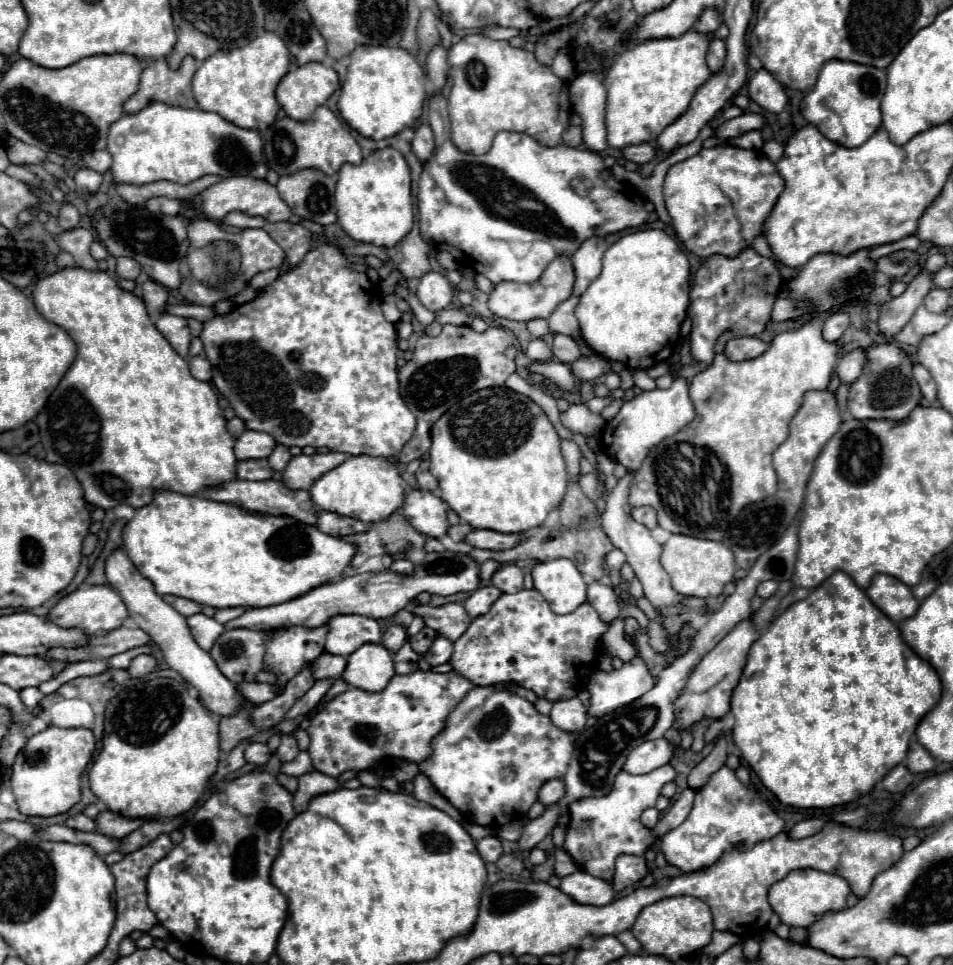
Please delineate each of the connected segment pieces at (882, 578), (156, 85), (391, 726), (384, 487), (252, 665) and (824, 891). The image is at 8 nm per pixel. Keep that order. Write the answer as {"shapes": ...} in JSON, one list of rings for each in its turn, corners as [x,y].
{"shapes":[[[[876,574],[870,588],[866,590],[866,594],[894,622],[906,620],[916,614],[918,602],[916,602],[910,586],[902,584],[894,576]]],[[[186,56],[178,70],[170,70],[168,62],[164,58],[152,62],[148,68],[144,68],[140,76],[140,86],[136,94],[132,94],[124,110],[126,112],[140,112],[150,102],[164,102],[172,106],[182,108],[194,108],[196,100],[192,96],[192,76],[198,68],[198,62],[192,56]]],[[[416,670],[406,676],[396,674],[380,692],[348,688],[346,692],[338,694],[328,704],[318,708],[316,714],[310,718],[310,726],[306,732],[310,736],[308,754],[312,756],[312,764],[318,772],[328,774],[332,778],[338,778],[346,770],[366,770],[376,762],[390,758],[402,758],[418,764],[430,756],[430,740],[444,728],[446,716],[456,708],[456,704],[466,696],[470,688],[474,688],[474,684],[454,672],[434,674],[422,670]]],[[[362,454],[350,456],[346,462],[320,476],[312,484],[310,496],[320,510],[358,518],[362,522],[380,522],[404,504],[404,486],[396,466],[390,460]]],[[[226,630],[210,650],[210,656],[220,666],[222,674],[234,684],[254,682],[256,674],[266,670],[264,654],[266,642],[272,638],[272,632],[266,630]]],[[[806,868],[806,870],[794,870],[784,880],[772,884],[772,888],[768,892],[768,902],[786,926],[808,928],[826,912],[844,910],[848,894],[850,894],[850,886],[842,876]]]]}

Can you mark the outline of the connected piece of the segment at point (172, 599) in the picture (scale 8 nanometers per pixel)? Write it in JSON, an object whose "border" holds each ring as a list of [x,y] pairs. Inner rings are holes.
{"border":[[[164,596],[164,600],[176,608],[182,616],[192,616],[192,614],[198,614],[202,610],[202,606],[198,602],[192,602],[192,600],[186,600],[186,598],[178,598],[178,596]]]}

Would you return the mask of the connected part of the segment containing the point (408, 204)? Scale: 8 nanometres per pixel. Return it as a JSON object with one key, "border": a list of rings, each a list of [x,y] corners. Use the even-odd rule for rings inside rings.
{"border":[[[384,148],[372,152],[358,166],[344,164],[338,172],[336,208],[338,224],[350,238],[386,248],[396,246],[412,230],[414,222],[410,168],[404,156],[394,148]]]}

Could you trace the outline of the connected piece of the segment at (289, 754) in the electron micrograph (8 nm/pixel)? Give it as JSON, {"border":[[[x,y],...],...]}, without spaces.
{"border":[[[282,734],[282,742],[280,742],[278,750],[276,750],[278,758],[282,762],[292,762],[298,756],[298,752],[300,750],[298,750],[298,742],[296,742],[294,734]]]}

